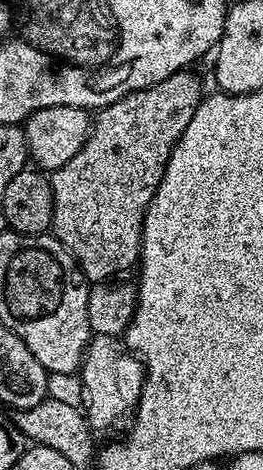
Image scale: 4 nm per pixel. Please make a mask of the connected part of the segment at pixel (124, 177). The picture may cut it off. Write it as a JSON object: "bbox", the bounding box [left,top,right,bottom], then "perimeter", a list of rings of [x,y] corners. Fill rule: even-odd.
{"bbox":[49,68,204,283],"perimeter":[[[189,68],[168,75],[166,79],[147,89],[133,89],[128,95],[104,105],[93,114],[90,134],[84,147],[64,163],[64,167],[49,174],[54,210],[50,229],[52,236],[74,257],[87,282],[101,283],[117,278],[125,269],[133,270],[140,248],[142,215],[146,212],[156,187],[164,175],[164,167],[170,158],[170,151],[178,136],[188,127],[192,115],[198,110],[204,92],[202,78],[190,73]]]}

